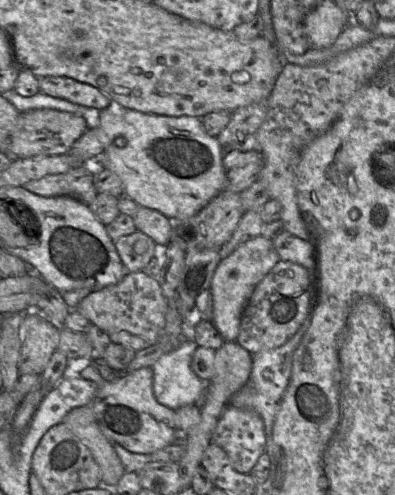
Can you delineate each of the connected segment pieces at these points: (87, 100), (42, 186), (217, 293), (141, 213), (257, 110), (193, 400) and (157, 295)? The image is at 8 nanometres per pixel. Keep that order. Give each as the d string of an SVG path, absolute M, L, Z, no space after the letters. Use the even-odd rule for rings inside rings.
M46 76L39 78L41 93L81 105L90 110L105 110L112 100L97 88L69 77Z
M81 165L65 173L32 180L22 187L42 197L67 196L89 206L98 194L93 180L95 175Z
M262 235L244 242L220 261L213 275L210 291L213 299L212 323L224 341L237 340L242 313L249 298L259 282L279 261L273 241Z
M140 206L133 216L135 227L150 237L155 244L167 246L171 241L171 230L175 221L171 221L160 212Z
M266 102L251 104L231 112L227 126L216 137L220 145L232 145L242 142L257 132L266 118Z
M185 340L151 367L153 392L160 404L177 410L185 405L196 404L203 396L207 383L191 368L192 356L197 347L195 341Z
M140 271L127 273L119 283L91 292L71 310L77 310L108 335L126 331L140 336L151 345L157 342L165 327L167 303L158 281Z

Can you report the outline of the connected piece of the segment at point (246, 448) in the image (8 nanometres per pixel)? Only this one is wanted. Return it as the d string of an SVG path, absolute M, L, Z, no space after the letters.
M228 405L212 435L212 443L220 446L228 455L234 469L249 474L259 457L266 452L267 438L261 416L252 410L244 410Z

